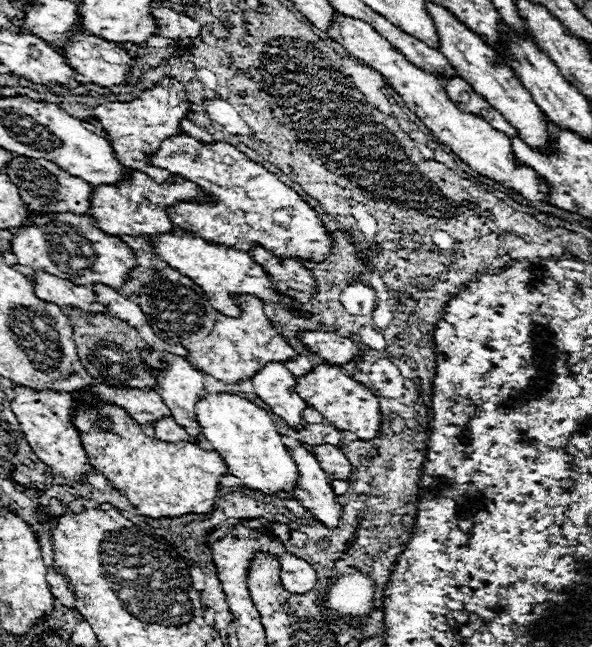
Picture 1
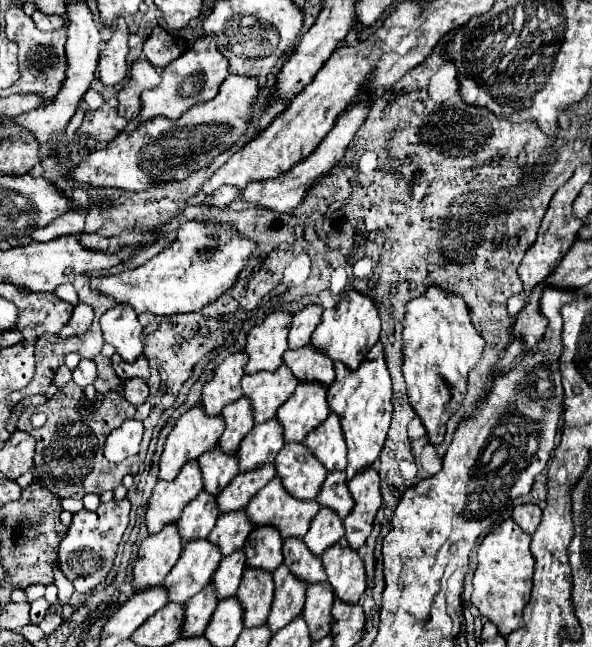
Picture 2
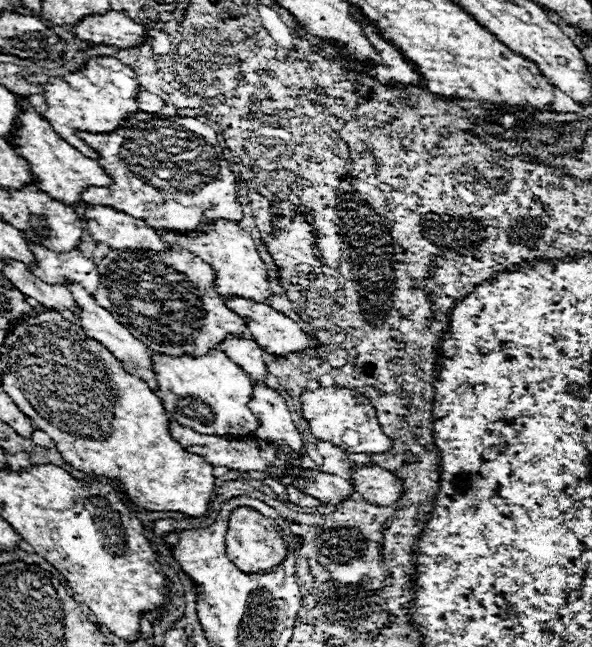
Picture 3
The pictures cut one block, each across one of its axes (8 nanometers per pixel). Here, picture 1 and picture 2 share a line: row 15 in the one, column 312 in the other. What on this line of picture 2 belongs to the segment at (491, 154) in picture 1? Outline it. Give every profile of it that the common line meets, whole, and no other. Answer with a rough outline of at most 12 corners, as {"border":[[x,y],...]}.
{"border":[[348,290],[324,310],[312,344],[348,368],[380,336],[376,302]]}

